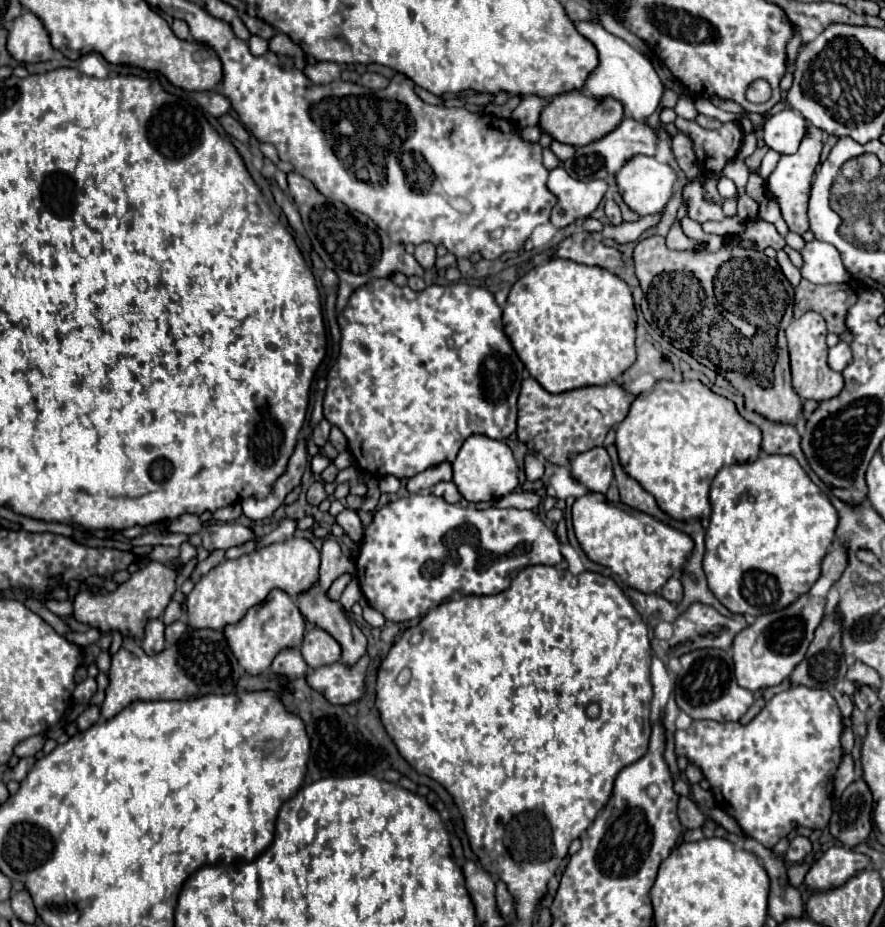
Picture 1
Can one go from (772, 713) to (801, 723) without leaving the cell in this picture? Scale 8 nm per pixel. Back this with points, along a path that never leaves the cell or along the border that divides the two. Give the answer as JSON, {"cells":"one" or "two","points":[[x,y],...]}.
{"cells":"one","points":[[787,716]]}

